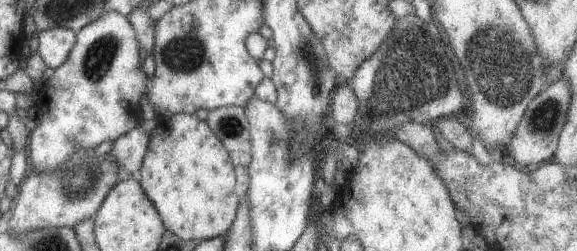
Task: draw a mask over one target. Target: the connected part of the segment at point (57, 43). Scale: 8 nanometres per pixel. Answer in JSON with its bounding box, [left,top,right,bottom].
[38,28,77,68]

